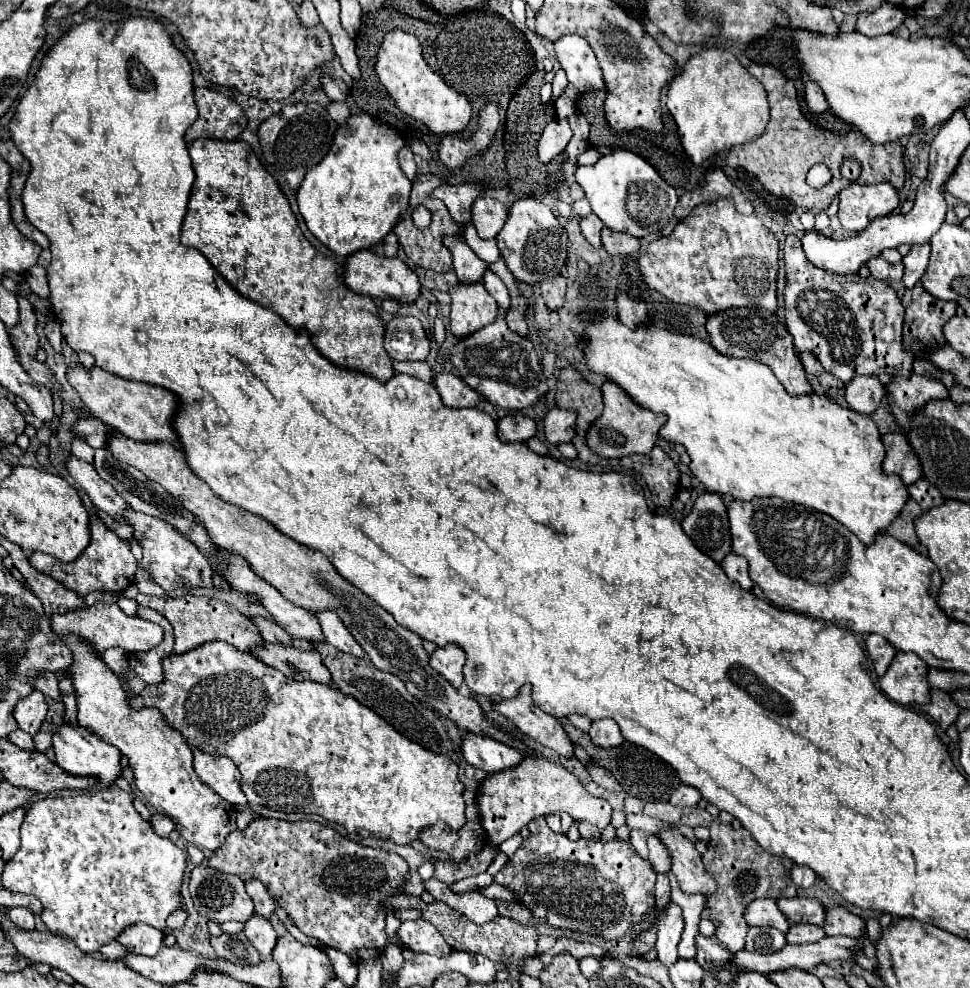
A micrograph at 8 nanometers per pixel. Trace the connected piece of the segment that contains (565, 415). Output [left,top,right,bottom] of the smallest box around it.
[544,408,576,444]

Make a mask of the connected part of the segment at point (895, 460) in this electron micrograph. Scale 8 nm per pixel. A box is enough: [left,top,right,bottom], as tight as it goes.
[882,434,920,486]

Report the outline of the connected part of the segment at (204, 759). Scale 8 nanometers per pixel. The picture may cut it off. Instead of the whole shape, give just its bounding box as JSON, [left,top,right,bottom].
[194,750,246,804]

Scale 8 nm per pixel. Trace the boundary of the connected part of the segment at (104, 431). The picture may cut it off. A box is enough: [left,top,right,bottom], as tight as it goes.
[74,416,112,448]

